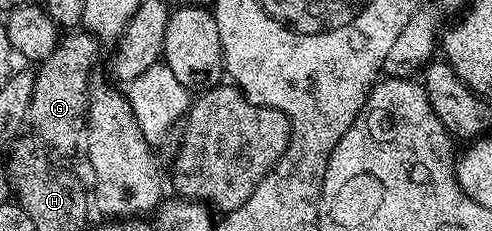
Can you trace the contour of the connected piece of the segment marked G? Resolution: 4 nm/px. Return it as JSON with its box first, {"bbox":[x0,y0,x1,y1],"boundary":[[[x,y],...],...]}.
{"bbox":[27,30,102,156],"boundary":[[[72,30],[61,35],[54,54],[39,61],[34,75],[34,94],[30,102],[27,123],[37,132],[39,143],[45,149],[53,148],[60,156],[68,156],[76,147],[81,147],[86,132],[86,105],[90,83],[88,75],[102,51],[102,45],[87,30]]]}

